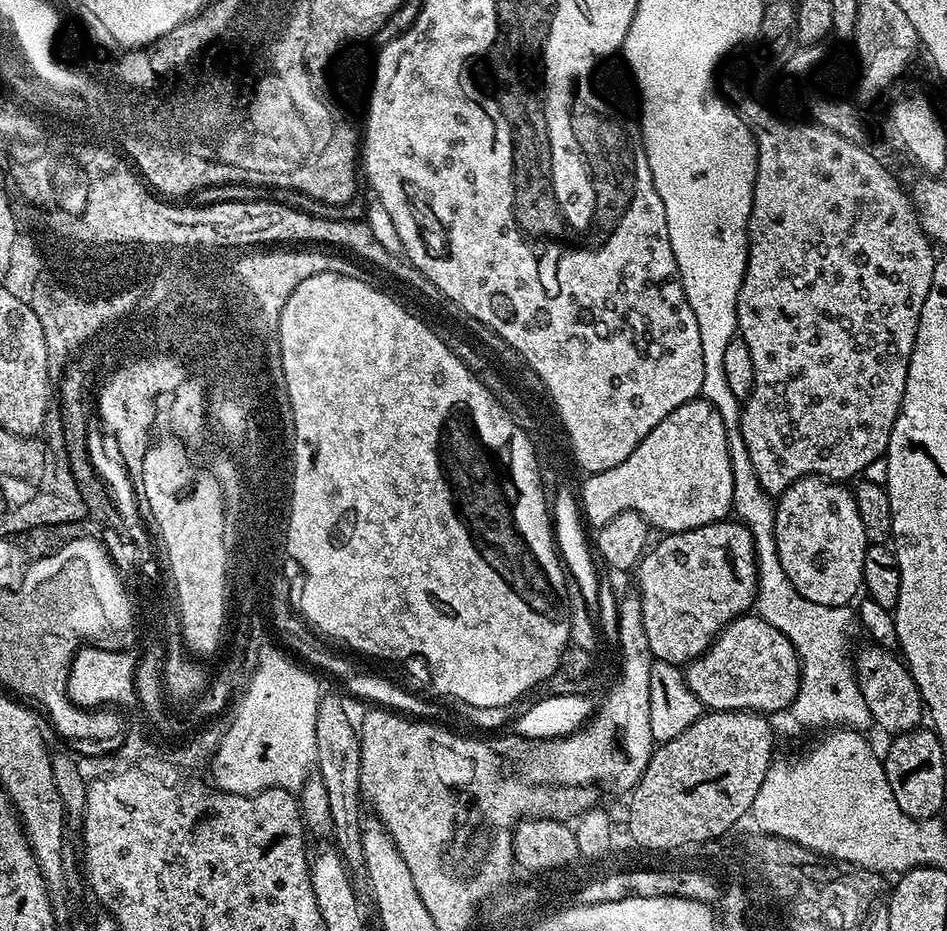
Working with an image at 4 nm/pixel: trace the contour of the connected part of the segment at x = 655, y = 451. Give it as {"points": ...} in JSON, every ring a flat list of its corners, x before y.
{"points":[[703,398,686,402,682,406,678,406,678,410,666,414,666,418,662,418,662,422,658,422,658,426,654,426,654,430,650,430,650,434,646,434,646,438,642,438,642,442,632,451,630,458,626,458,626,462,622,462,617,468,611,468,605,472,593,472,587,479,588,481,584,484,584,492,582,488,582,515,589,525,592,523,593,526,599,526,610,522,623,512,636,512,643,520,647,520,653,529,661,528,659,531,667,534,694,530,698,526,706,526,719,520,729,519,734,498,734,470,730,470,730,450,726,442,726,426,722,426,722,414,718,414,718,410,714,410,711,402]]}

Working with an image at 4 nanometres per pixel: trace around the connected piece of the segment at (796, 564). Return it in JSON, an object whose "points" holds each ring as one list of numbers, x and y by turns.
{"points":[[803,476,794,482,775,501,776,505,776,549,778,562,786,570,786,578,794,582,794,590,818,606,842,608,851,605,856,595,861,595,864,583,864,559,869,541,858,515,858,502,854,502,852,488,822,476]]}

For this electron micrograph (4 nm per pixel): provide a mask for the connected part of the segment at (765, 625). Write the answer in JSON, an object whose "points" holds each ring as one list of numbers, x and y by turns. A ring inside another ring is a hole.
{"points":[[745,614,737,620,731,620,717,634,708,649,687,665,686,679,690,690,694,690,698,702,705,709,714,712,787,713,800,689,800,659,790,638,786,638,782,630,770,626,770,622,766,622,758,614]]}

